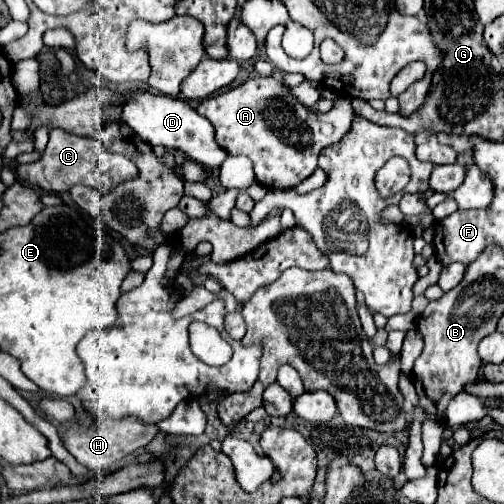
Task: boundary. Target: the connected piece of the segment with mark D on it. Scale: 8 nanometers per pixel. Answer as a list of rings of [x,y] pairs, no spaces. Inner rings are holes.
[[[133,91],[133,101],[129,101],[123,109],[125,121],[145,143],[149,145],[165,145],[183,151],[193,161],[205,165],[209,171],[219,169],[221,161],[227,157],[227,153],[217,145],[213,125],[195,111],[193,105],[189,105],[185,99],[177,97],[165,97],[165,95],[153,95],[149,91]]]

